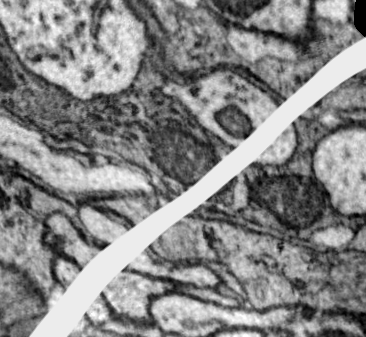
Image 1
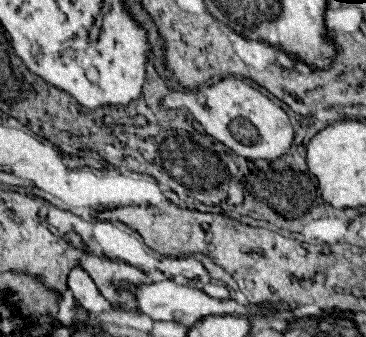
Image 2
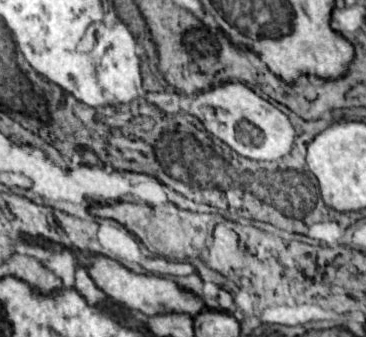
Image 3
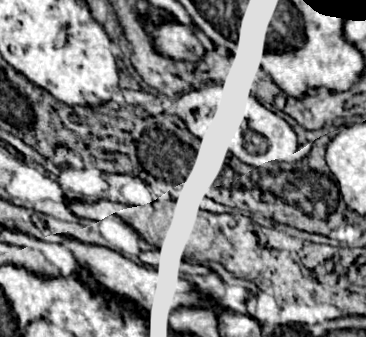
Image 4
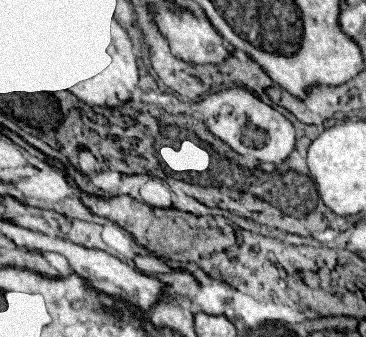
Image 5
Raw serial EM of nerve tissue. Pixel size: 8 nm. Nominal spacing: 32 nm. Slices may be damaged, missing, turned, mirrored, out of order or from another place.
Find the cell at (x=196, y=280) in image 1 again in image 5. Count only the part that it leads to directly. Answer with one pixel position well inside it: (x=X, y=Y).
(x=152, y=265)

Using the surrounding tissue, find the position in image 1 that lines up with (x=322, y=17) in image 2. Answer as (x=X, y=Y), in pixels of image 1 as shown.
(x=313, y=7)

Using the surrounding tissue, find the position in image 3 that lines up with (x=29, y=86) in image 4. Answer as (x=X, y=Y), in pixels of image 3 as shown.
(x=53, y=87)

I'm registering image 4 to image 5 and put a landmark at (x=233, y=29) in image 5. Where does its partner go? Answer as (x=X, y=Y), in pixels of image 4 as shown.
(x=214, y=29)

